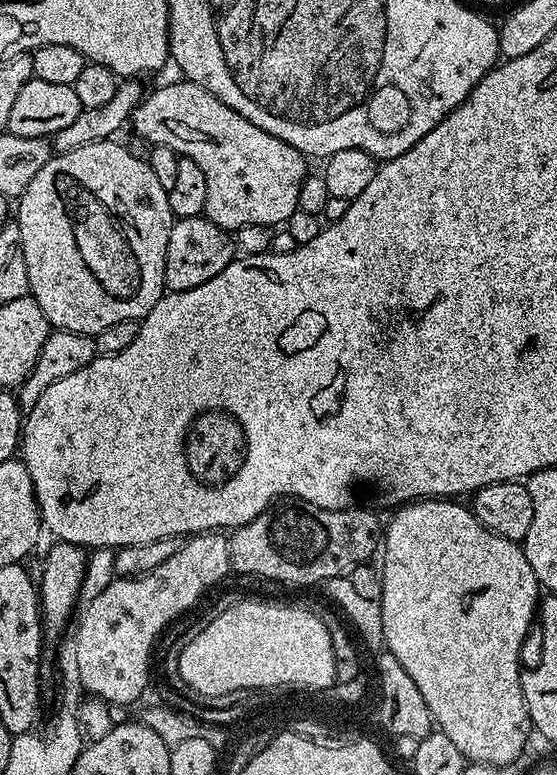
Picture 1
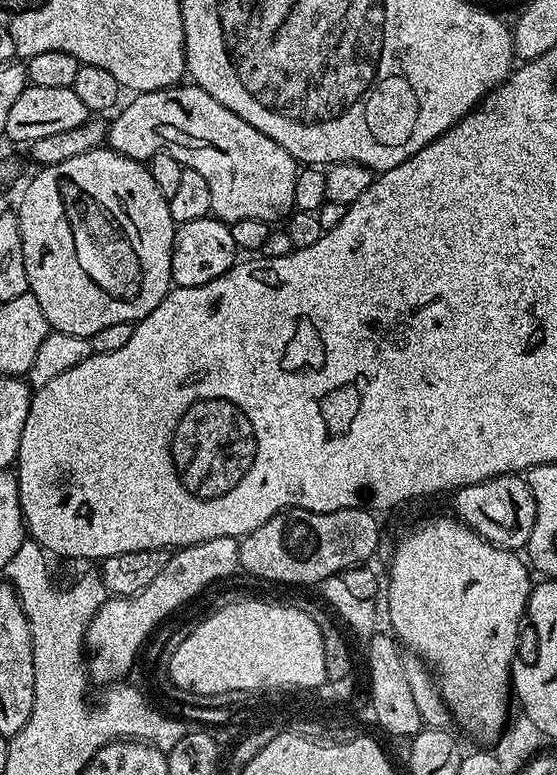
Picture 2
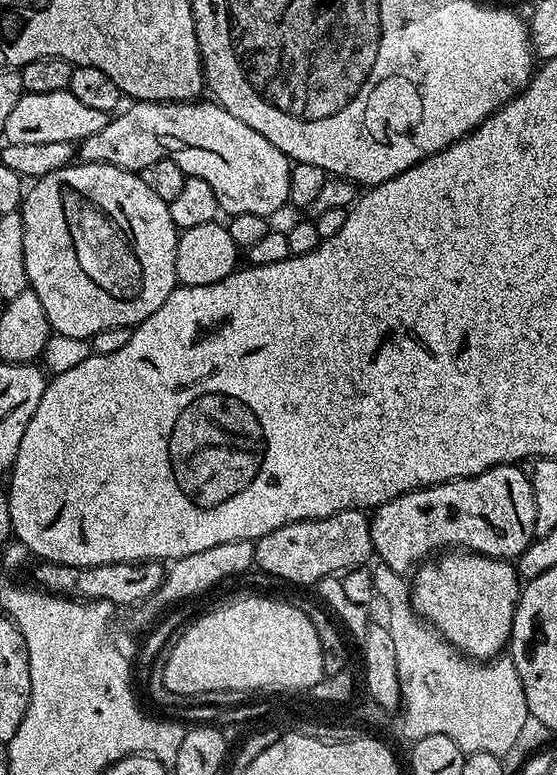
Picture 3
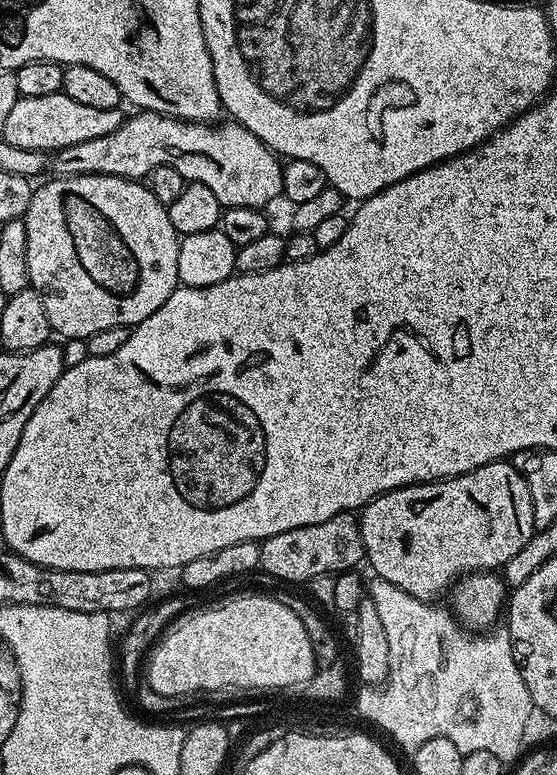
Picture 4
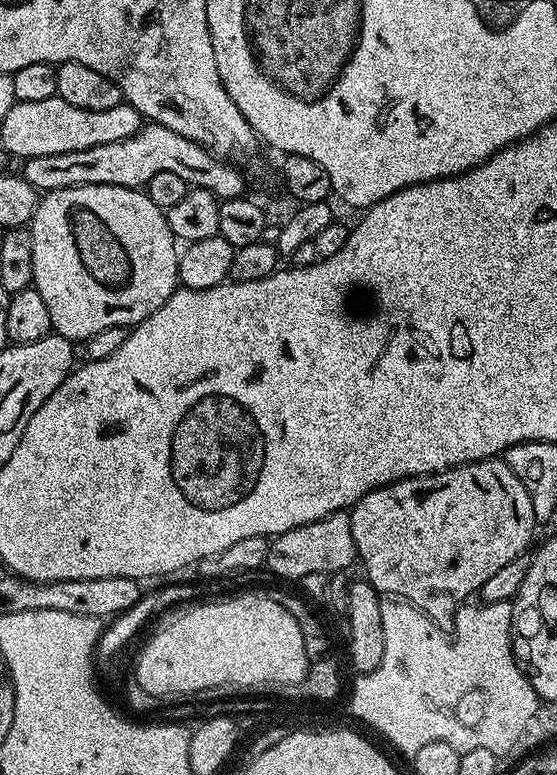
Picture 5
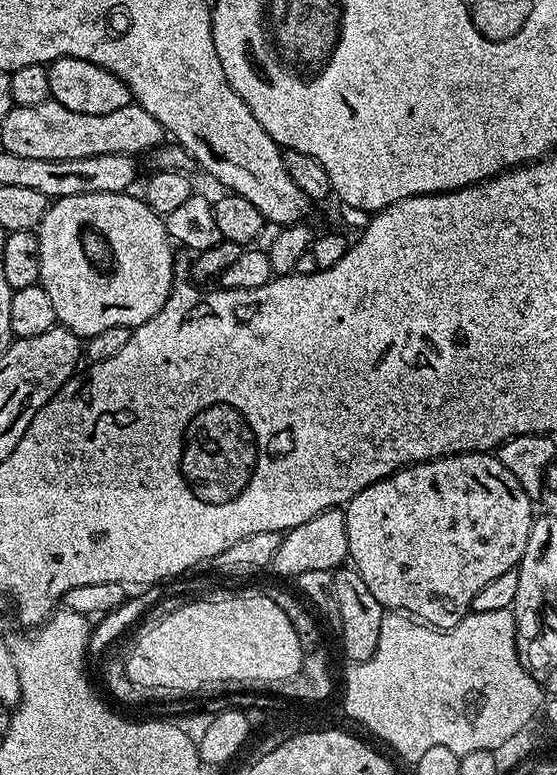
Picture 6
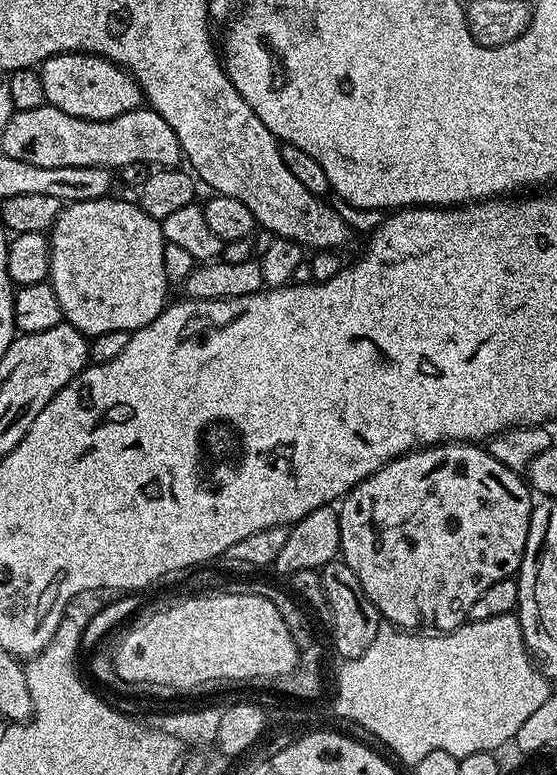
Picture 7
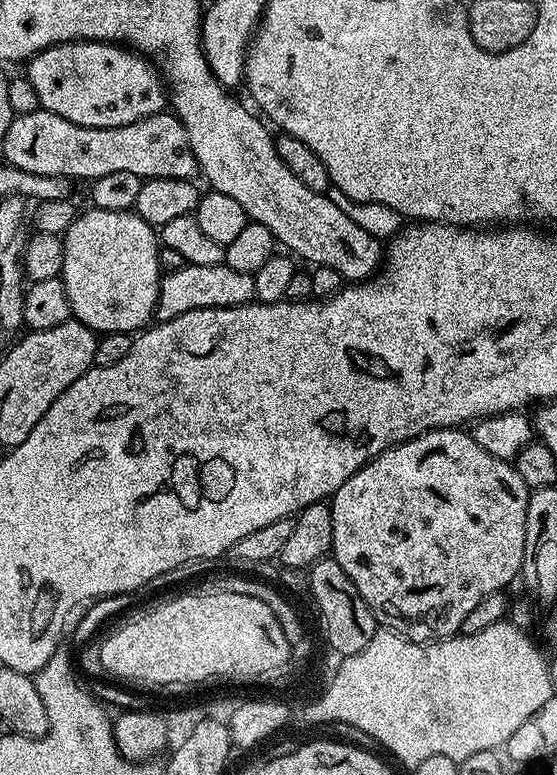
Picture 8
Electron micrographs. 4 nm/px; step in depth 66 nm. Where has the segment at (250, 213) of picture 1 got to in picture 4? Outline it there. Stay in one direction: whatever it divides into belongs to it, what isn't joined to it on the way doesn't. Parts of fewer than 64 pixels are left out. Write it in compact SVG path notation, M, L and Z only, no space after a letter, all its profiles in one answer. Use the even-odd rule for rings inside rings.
M137 111L129 115L118 130L102 134L102 138L90 138L90 142L78 142L78 146L66 146L51 153L50 172L57 176L81 176L82 174L106 174L121 176L127 180L143 181L158 166L174 166L182 174L185 182L210 186L210 191L218 197L224 208L246 206L263 209L282 193L282 164L275 152L258 139L250 130L235 122L195 124L189 120L179 120L173 116L163 116L157 112Z

